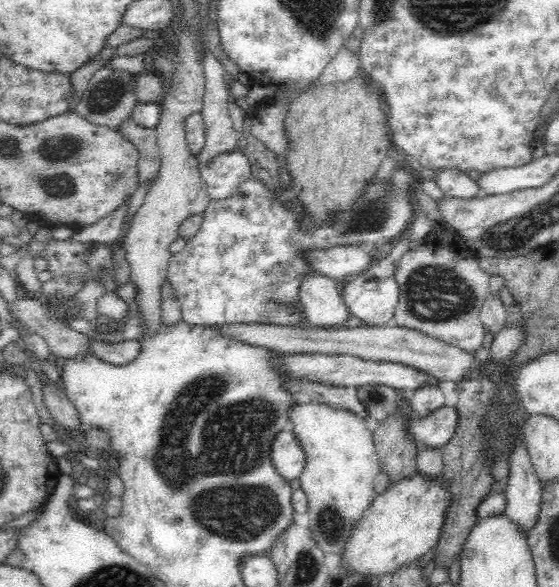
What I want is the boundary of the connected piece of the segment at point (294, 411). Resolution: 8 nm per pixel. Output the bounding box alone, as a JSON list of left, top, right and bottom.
[286,401,379,554]

